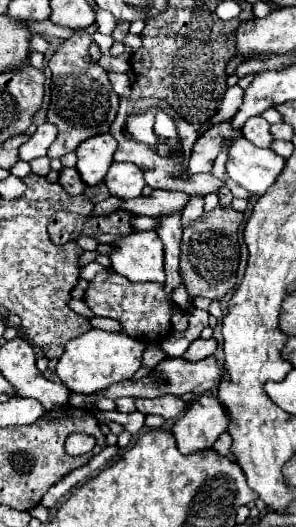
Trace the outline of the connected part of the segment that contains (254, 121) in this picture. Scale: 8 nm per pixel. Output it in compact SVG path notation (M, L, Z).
M264 117L248 119L248 123L244 123L242 127L242 133L256 147L270 147L274 141L274 135L270 133L270 123Z

